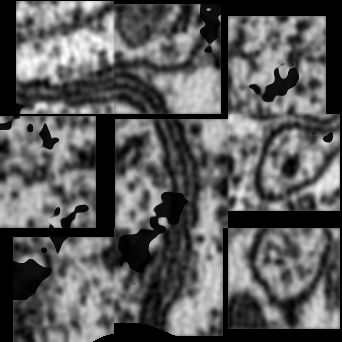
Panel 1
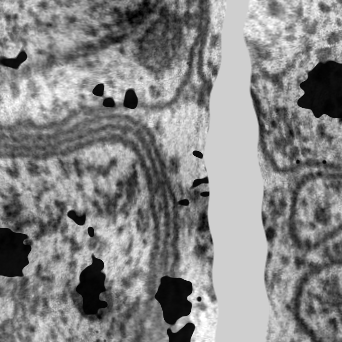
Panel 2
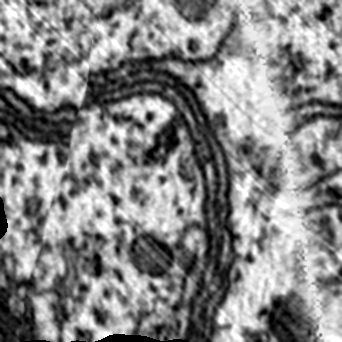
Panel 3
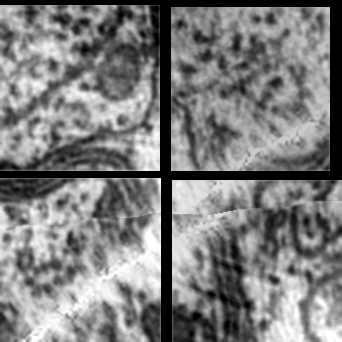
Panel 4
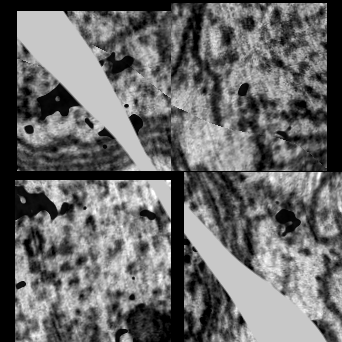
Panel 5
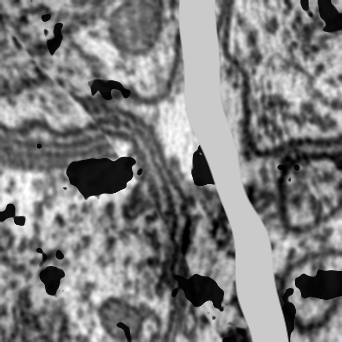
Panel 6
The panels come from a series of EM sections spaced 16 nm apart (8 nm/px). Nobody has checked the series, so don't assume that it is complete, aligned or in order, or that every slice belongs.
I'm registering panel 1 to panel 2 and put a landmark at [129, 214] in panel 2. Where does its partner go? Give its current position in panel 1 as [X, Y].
[140, 169]

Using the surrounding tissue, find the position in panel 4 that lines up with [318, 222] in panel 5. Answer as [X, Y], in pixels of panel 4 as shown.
[301, 229]

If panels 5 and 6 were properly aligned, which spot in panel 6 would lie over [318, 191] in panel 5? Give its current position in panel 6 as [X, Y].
[283, 180]

